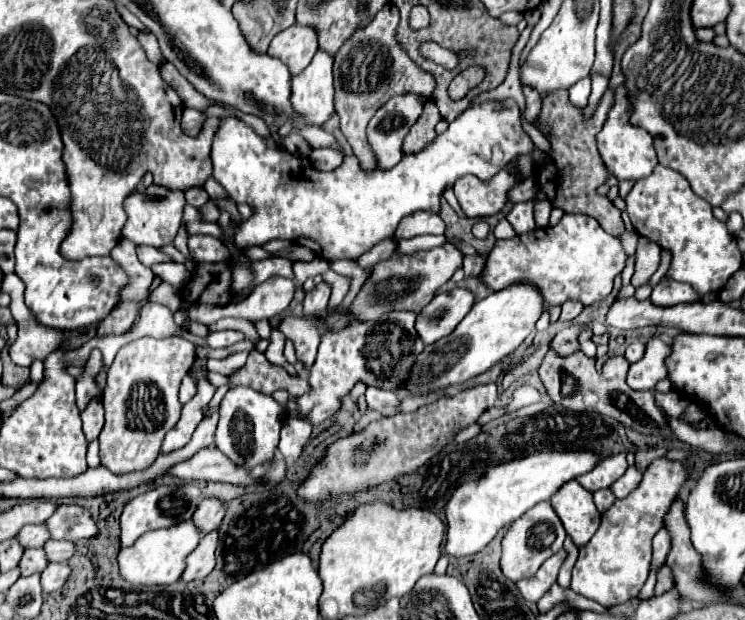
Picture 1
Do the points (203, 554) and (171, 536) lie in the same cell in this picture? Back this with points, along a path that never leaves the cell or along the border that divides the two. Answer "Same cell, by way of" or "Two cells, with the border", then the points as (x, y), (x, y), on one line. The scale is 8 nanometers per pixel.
Two cells, with the border (181, 581), (183, 572), (186, 570), (188, 555), (200, 544), (203, 534)

